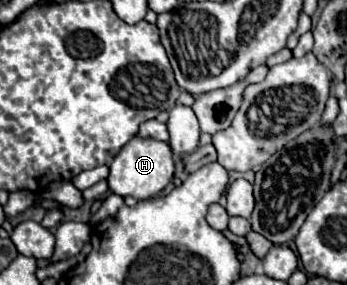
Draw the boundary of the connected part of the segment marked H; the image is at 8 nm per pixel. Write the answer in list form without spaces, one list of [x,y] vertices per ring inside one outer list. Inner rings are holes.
[[[133,137],[113,159],[111,163],[111,173],[107,177],[109,189],[121,197],[131,195],[133,199],[141,201],[141,199],[151,199],[155,195],[159,195],[167,183],[173,179],[173,171],[175,171],[175,161],[171,155],[171,147],[165,141],[157,141],[157,139],[141,139],[141,137]]]

